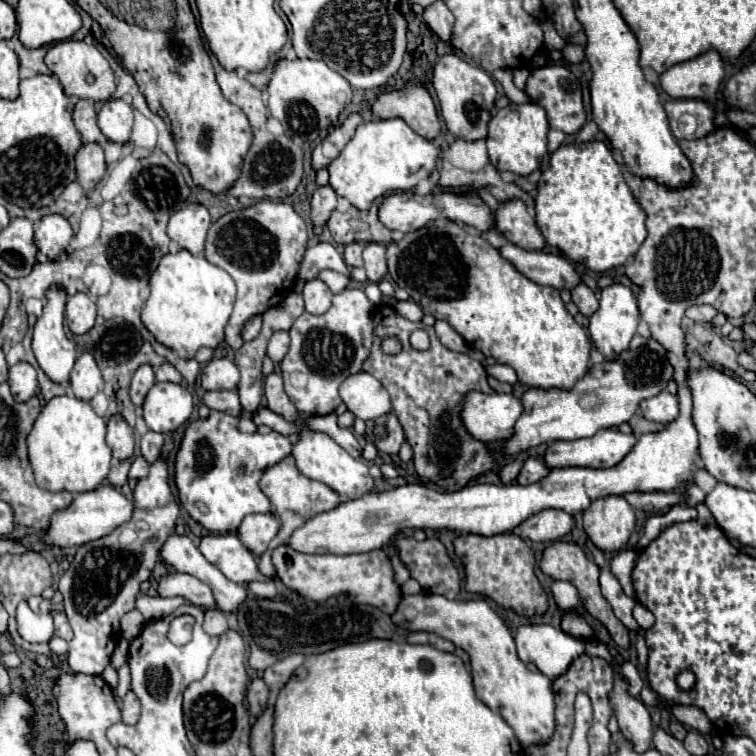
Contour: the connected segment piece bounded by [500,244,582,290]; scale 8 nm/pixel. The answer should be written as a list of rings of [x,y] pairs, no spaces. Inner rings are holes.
[[[514,244],[500,248],[500,254],[510,260],[526,278],[536,284],[552,286],[556,290],[572,290],[582,282],[572,262],[562,254],[550,254],[540,250],[524,250]]]

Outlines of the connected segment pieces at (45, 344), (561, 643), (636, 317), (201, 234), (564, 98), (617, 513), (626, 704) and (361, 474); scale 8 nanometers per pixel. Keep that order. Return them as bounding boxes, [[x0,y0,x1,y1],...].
[[32,288,76,382],[514,624,584,680],[588,284,640,360],[168,204,210,256],[526,66,586,134],[584,496,634,552],[610,676,652,752],[292,430,376,500]]

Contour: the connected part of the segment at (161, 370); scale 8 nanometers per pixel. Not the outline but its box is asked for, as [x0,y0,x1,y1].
[156,362,182,384]

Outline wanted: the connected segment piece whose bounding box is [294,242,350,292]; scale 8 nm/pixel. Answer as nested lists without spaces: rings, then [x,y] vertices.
[[[320,242],[316,244],[314,248],[308,248],[306,254],[304,254],[304,260],[300,264],[300,272],[298,272],[298,282],[294,286],[296,292],[302,290],[304,282],[306,280],[312,280],[316,278],[316,274],[324,268],[332,268],[340,274],[350,274],[348,266],[344,264],[342,256],[338,254],[338,250],[332,246],[332,244],[326,244],[326,242]]]

